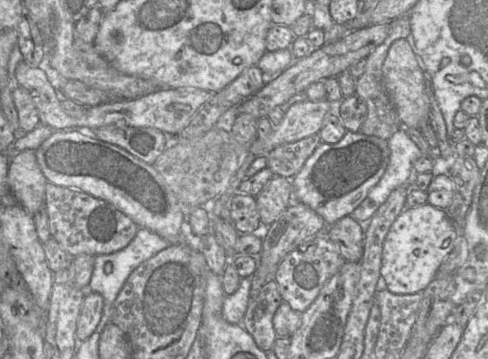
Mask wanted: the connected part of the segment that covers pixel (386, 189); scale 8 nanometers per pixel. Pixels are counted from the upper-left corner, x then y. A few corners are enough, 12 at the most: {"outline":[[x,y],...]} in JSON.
{"outline":[[400,128],[387,141],[383,176],[350,214],[368,222],[424,156]]}

